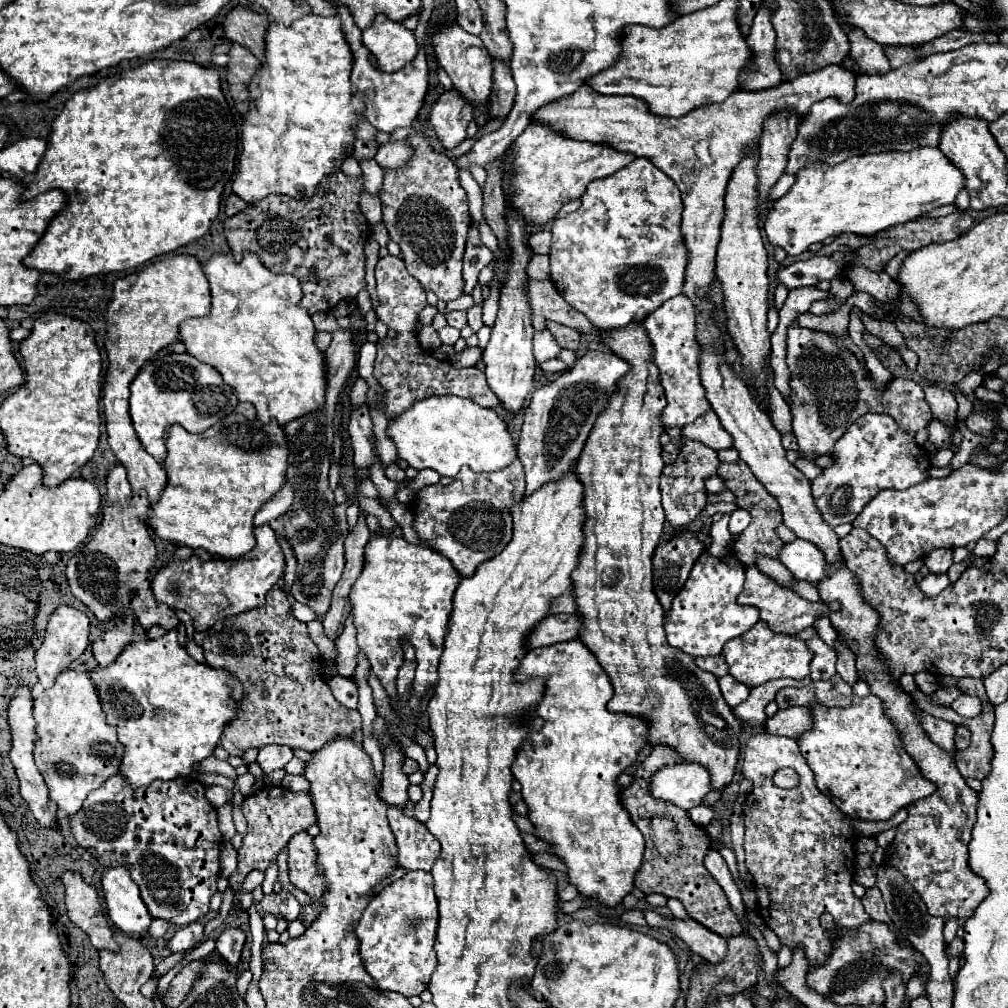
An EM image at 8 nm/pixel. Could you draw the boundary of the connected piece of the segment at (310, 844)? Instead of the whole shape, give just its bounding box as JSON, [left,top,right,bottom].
[288,831,322,899]

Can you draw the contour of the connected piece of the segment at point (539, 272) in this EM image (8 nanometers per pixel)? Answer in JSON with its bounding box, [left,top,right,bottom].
[528,255,550,279]

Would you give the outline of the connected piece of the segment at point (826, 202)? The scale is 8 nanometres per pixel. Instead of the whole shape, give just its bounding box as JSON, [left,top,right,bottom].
[764,147,964,257]

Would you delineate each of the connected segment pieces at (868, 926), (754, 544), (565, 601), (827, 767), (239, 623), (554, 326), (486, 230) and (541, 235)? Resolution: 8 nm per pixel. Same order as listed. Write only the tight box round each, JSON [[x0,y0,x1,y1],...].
[[806,919,930,1005],[718,461,784,567],[550,595,576,613],[798,695,936,821],[202,587,362,755],[546,321,580,351],[476,223,498,255],[530,229,552,253]]

